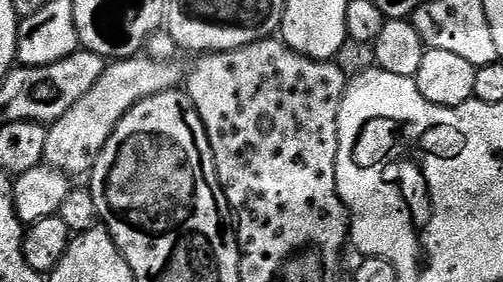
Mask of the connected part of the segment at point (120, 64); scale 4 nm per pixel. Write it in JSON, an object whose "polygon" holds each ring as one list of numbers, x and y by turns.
{"polygon":[[150,57,119,59,106,66,103,77,91,85,88,93,83,93,63,117,59,117,47,127,47,145,44,162,56,171,64,171,70,177,84,176,92,172,97,155,107,145,111,133,127,117,127,113,139,101,155,93,163,93,180,88,183,83,183,71,177,61,157,60]]}

